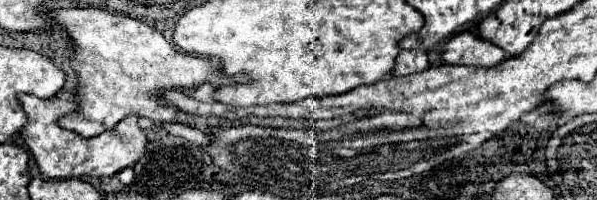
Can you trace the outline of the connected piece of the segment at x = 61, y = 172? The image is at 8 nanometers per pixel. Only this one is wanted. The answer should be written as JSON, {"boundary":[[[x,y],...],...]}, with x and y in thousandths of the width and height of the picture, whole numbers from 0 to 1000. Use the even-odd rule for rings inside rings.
{"boundary":[[[37,465],[30,475],[44,575],[47,575],[47,625],[37,635],[37,685],[54,755],[70,875],[77,895],[111,895],[111,885],[141,885],[141,875],[161,875],[161,885],[178,885],[201,865],[211,835],[221,835],[228,805],[245,755],[245,665],[231,625],[231,585],[218,575],[204,595],[188,655],[174,655],[171,675],[141,695],[124,655],[111,655],[97,625],[97,595],[107,575],[117,575],[131,545],[131,515],[124,495],[67,495],[60,475]]]}

